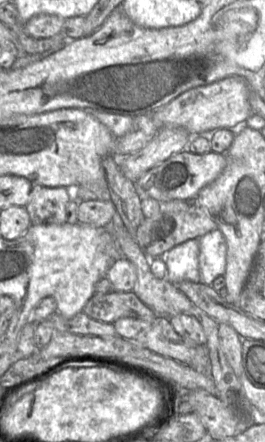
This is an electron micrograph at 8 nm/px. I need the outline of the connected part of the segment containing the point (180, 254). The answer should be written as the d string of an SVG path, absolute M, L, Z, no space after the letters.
M198 238L172 248L159 258L166 264L168 281L173 284L181 281L200 283Z

